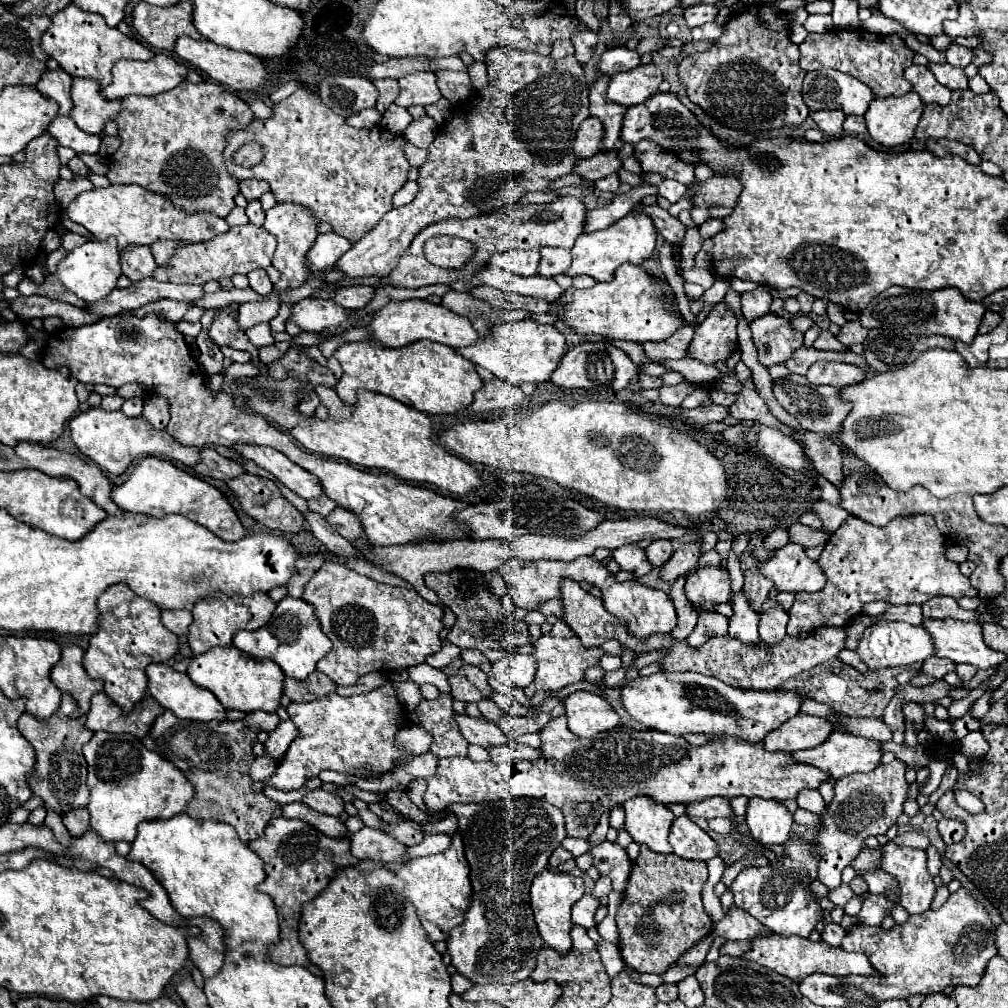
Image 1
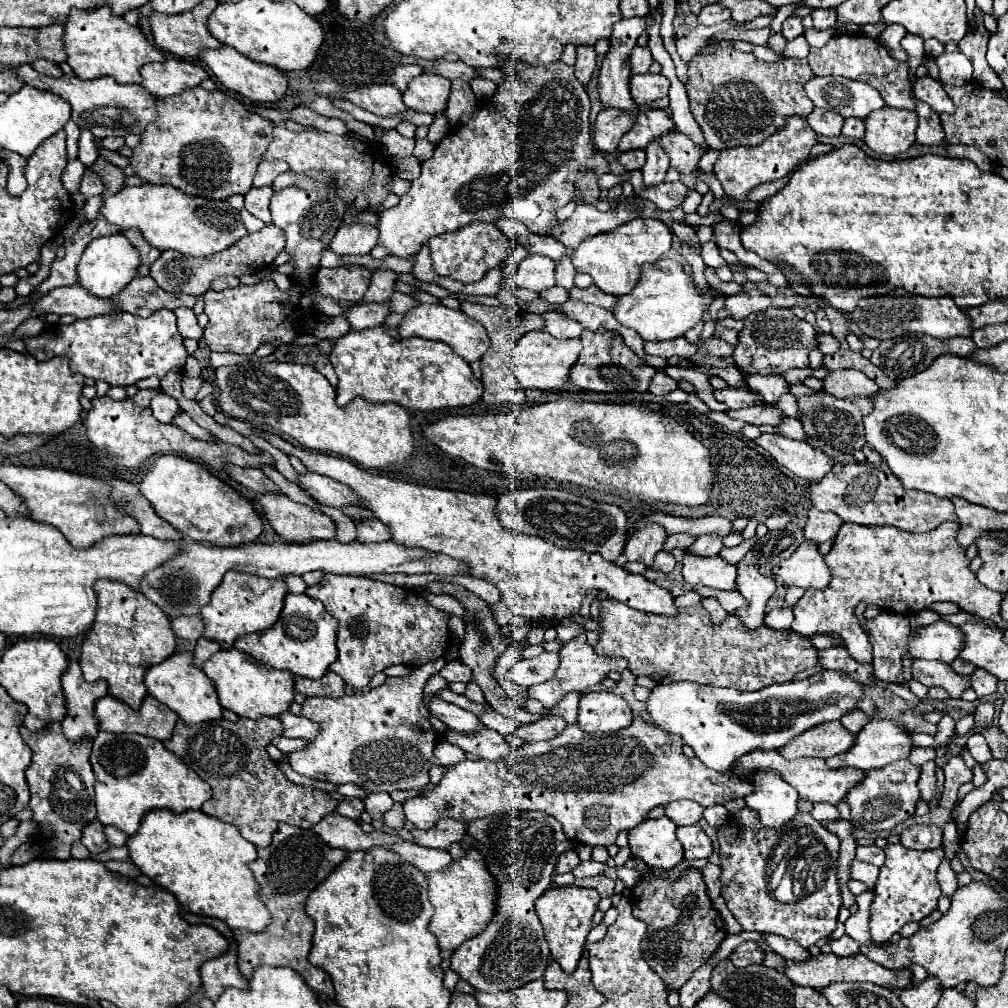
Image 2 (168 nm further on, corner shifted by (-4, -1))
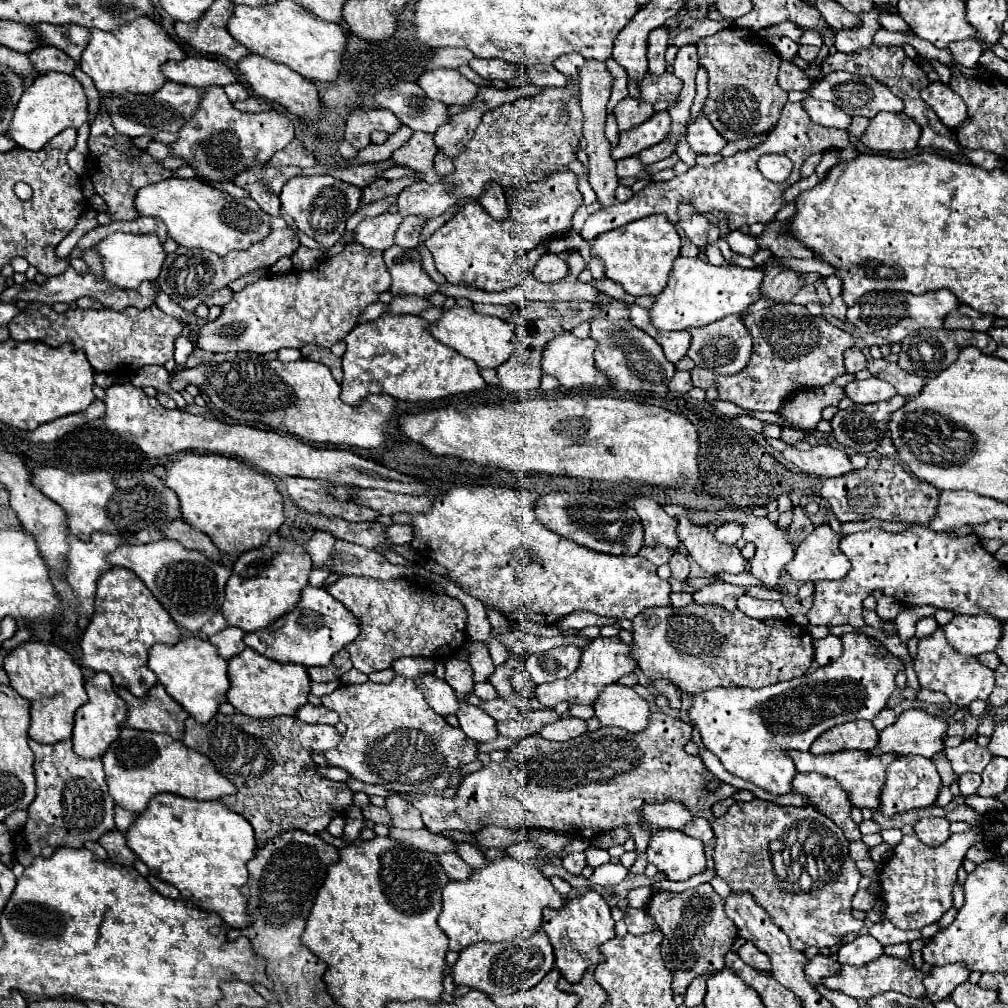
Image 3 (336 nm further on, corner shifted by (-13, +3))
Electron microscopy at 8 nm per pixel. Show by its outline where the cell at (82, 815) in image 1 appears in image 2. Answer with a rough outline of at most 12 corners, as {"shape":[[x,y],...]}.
{"shape":[[97,819],[83,829],[81,843],[93,855],[109,849]]}

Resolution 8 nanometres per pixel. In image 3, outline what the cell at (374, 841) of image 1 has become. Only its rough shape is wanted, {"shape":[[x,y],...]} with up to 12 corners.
{"shape":[[452,851],[436,855],[450,879],[468,879],[472,867]]}

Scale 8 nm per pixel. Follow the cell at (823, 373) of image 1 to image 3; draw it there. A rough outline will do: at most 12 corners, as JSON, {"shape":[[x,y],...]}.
{"shape":[[876,377],[854,379],[844,387],[848,399],[864,405],[896,395]]}

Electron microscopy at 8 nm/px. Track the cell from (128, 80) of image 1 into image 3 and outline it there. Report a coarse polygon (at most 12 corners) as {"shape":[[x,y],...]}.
{"shape":[[218,59],[166,61],[162,75],[188,87],[228,85],[236,75]]}

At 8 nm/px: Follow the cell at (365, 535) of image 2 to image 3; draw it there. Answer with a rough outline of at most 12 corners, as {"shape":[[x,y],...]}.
{"shape":[[392,523],[386,541],[406,545],[412,541],[412,527]]}

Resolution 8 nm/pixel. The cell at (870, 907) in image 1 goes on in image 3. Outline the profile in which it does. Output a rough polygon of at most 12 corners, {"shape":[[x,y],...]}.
{"shape":[[980,829],[938,847],[904,835],[880,871],[898,929],[952,907],[956,871]]}

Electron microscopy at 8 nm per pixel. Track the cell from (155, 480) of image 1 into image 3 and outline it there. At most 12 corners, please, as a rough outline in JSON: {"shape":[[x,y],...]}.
{"shape":[[188,453],[166,487],[182,519],[226,555],[284,523],[274,481],[236,459]]}

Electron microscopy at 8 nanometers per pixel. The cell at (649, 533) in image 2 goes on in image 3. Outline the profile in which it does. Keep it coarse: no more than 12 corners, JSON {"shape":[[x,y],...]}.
{"shape":[[648,497],[626,501],[640,515],[644,545],[678,549],[678,521]]}

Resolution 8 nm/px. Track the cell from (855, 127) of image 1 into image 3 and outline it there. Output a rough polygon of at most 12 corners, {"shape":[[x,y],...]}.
{"shape":[[854,117],[852,125],[848,127],[850,135],[862,137],[868,119],[866,117]]}

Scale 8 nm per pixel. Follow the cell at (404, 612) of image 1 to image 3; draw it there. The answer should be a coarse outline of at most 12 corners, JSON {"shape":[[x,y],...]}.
{"shape":[[346,575],[328,585],[360,621],[354,669],[444,661],[466,609],[412,579]]}

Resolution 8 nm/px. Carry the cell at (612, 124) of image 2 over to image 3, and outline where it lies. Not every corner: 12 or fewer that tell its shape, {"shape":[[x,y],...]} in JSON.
{"shape":[[632,97],[614,107],[620,131],[628,131],[654,113],[646,101]]}

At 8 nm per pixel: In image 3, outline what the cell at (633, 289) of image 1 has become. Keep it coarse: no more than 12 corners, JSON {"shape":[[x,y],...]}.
{"shape":[[678,257],[648,309],[704,327],[760,299],[760,269]]}

